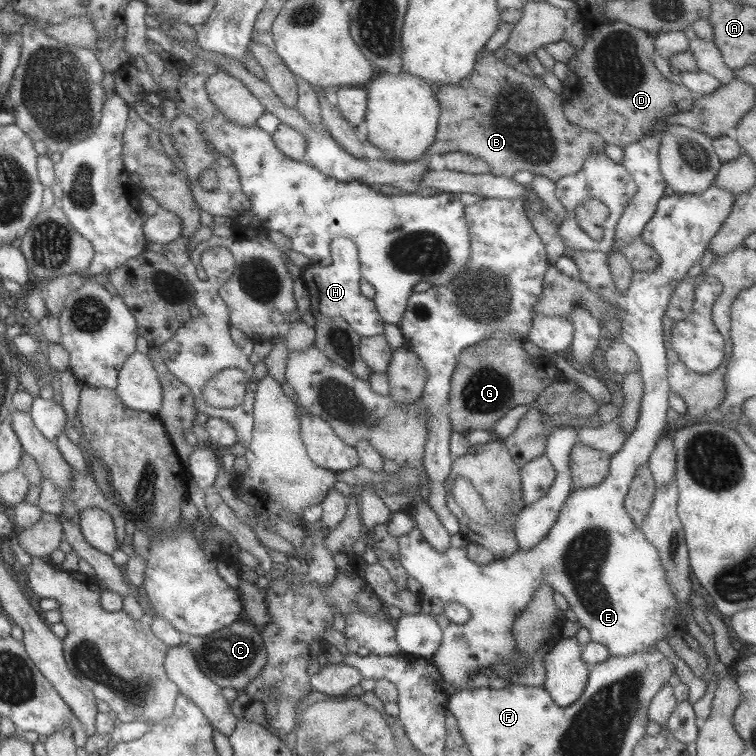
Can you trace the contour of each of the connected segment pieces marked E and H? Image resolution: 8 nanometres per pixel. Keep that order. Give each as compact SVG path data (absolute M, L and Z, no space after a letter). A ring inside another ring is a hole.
M711 186L708 191L704 191L703 193L698 194L680 194L674 193L671 196L663 196L659 198L659 201L656 205L656 210L653 216L647 220L647 224L643 226L643 230L639 237L643 239L643 242L647 243L649 247L653 247L653 251L657 251L657 256L659 256L659 265L651 272L651 273L643 273L643 272L634 272L633 277L629 283L627 289L623 295L621 295L621 305L623 309L619 311L620 317L620 326L621 332L617 336L618 340L623 341L631 350L635 351L635 355L637 355L637 362L639 363L638 372L641 374L641 378L643 380L643 396L640 402L640 414L637 418L637 422L635 422L635 428L631 430L631 432L626 436L625 442L619 452L610 455L610 462L607 470L607 476L601 480L599 484L595 484L595 486L587 486L587 488L583 488L580 490L579 488L573 489L569 492L569 496L565 498L565 502L562 504L559 514L555 520L555 524L549 528L549 532L541 538L541 542L537 542L533 548L529 548L529 550L515 550L515 552L511 553L508 557L503 557L502 559L495 559L491 561L491 563L487 563L485 565L475 564L472 560L469 560L466 555L465 548L451 548L447 547L445 551L437 551L429 545L429 543L423 538L420 534L419 530L415 527L411 529L406 534L400 535L395 540L397 540L398 544L398 559L401 563L401 566L406 570L408 576L411 578L415 578L417 582L419 582L419 593L421 593L421 602L420 612L422 614L428 615L430 618L436 621L436 624L441 630L441 641L440 646L437 648L437 651L432 655L431 663L436 665L436 670L438 674L442 677L442 680L445 683L445 686L448 684L453 684L456 687L456 690L462 690L466 687L465 681L467 679L467 675L474 672L479 672L479 667L488 668L493 664L505 664L510 662L510 658L514 656L514 641L511 635L511 627L513 625L514 619L521 613L521 610L525 609L525 606L529 603L529 599L535 593L535 589L539 587L539 585L549 585L553 592L559 592L563 598L569 604L569 610L575 614L577 617L577 622L581 625L581 627L586 628L586 631L589 632L590 641L595 642L597 644L603 644L605 648L607 648L608 654L611 656L628 656L629 654L635 654L636 652L644 652L645 650L650 650L651 648L655 648L655 641L661 639L665 639L665 635L674 635L676 630L676 617L674 616L674 607L675 598L673 598L673 592L671 592L671 588L669 588L669 584L667 584L667 580L665 580L665 572L663 572L663 566L661 566L661 562L659 562L659 554L657 554L656 548L653 548L647 540L645 540L645 536L643 536L640 527L635 525L627 511L624 507L625 495L627 494L627 490L629 490L631 481L633 480L633 475L635 475L635 469L639 467L639 465L647 462L655 443L660 439L661 432L663 432L663 427L667 423L666 418L666 410L668 408L667 401L669 400L670 392L668 387L668 382L666 379L666 354L665 347L662 339L662 322L661 318L664 315L665 309L667 308L669 299L671 298L671 293L673 293L673 287L677 285L679 280L683 279L683 276L686 276L686 272L688 269L698 262L705 250L707 248L707 244L709 244L709 240L715 236L715 232L719 230L721 224L723 224L723 220L729 216L732 212L732 207L734 204L734 197L725 190L721 188L717 188L715 186ZM447 602L457 602L461 604L464 608L468 609L470 613L470 618L464 624L452 624L449 620L442 614L443 608Z
M333 236L329 242L332 262L329 265L308 264L301 268L300 279L309 293L309 310L314 316L327 315L341 317L349 323L359 336L368 337L382 334L383 320L375 304L359 292L360 263L357 246L345 236Z

